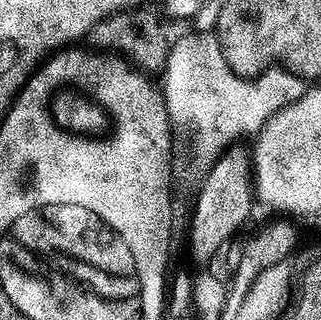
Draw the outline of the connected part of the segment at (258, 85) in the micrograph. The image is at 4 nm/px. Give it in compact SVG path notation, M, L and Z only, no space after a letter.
M213 32L175 36L161 77L160 92L166 100L173 140L190 153L191 167L202 175L233 146L233 141L255 134L266 118L304 91L298 76L281 67L265 69L257 77L238 77L228 67Z

